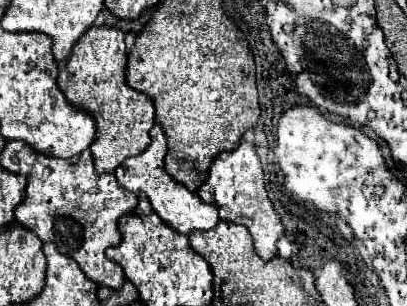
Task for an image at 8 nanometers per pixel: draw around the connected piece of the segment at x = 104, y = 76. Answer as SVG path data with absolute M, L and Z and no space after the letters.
M91 25L73 45L71 55L63 63L57 77L59 89L63 89L65 97L73 105L85 109L97 121L97 135L91 143L91 153L95 159L95 171L99 175L113 173L115 167L121 165L127 157L143 153L151 143L149 131L155 125L153 99L127 85L125 67L125 33L109 25Z

